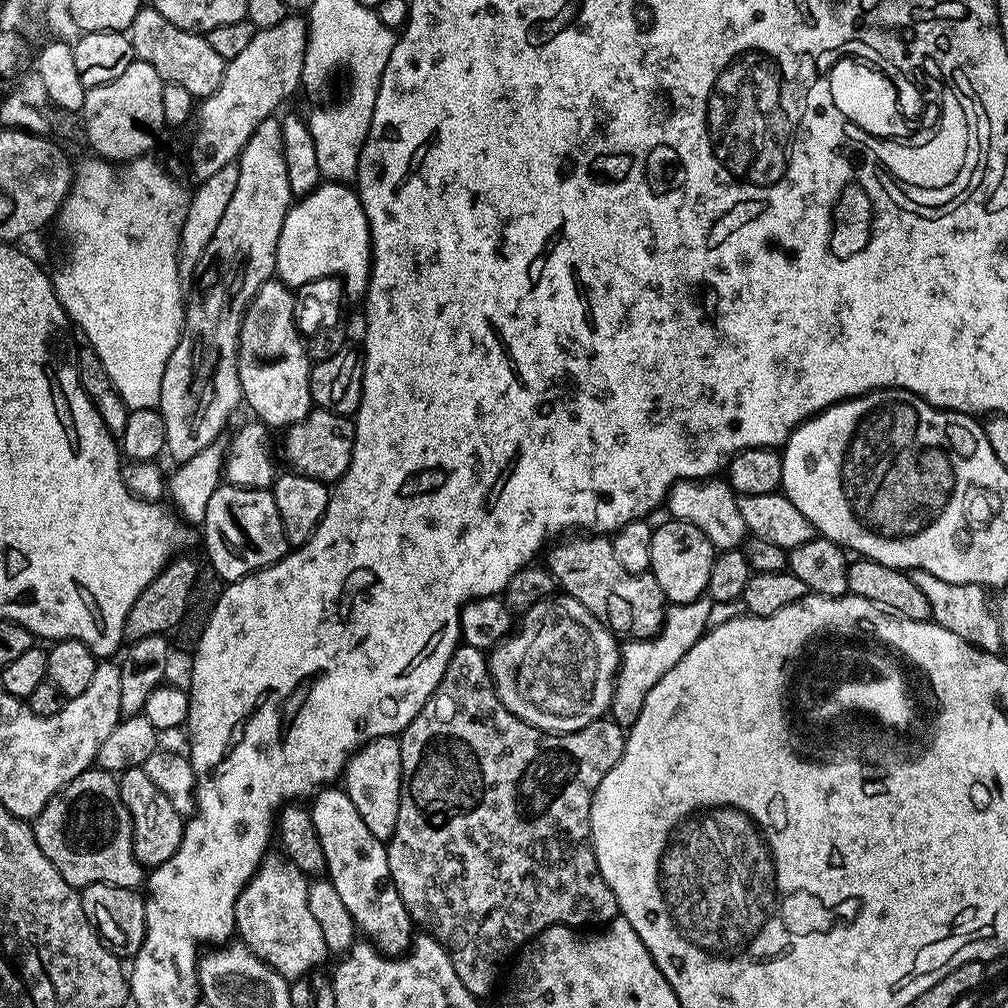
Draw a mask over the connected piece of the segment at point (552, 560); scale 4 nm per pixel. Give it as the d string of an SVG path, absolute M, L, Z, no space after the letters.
M576 534L556 543L547 549L548 571L556 579L557 585L586 606L594 618L598 618L613 634L625 641L649 640L660 631L666 611L664 592L651 574L630 574L630 570L626 570L618 558L614 558L614 546L607 535Z

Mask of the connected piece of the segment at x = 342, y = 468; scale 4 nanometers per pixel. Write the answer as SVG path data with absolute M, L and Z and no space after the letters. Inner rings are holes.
M313 407L298 422L294 422L283 433L284 456L288 459L287 467L294 472L301 472L315 480L335 482L348 472L354 454L356 425L349 417L339 416L330 410Z

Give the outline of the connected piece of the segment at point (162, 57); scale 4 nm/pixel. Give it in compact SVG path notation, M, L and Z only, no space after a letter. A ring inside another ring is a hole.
M144 6L134 18L130 39L136 51L136 59L150 62L165 84L177 83L188 90L193 98L203 98L218 90L226 62L201 33L187 32L185 28L174 26L174 22L162 18L156 8Z

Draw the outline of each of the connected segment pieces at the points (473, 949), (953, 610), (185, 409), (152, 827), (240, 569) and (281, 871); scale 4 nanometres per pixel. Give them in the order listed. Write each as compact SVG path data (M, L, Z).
M466 643L454 650L450 662L446 666L446 674L442 674L442 682L434 690L434 694L422 706L422 710L399 733L400 753L402 754L402 786L398 802L398 826L394 826L394 834L387 840L388 861L390 862L390 878L412 916L413 925L420 924L427 935L433 936L446 950L450 962L454 962L454 974L462 978L462 986L470 990L477 998L484 995L496 984L496 975L500 972L500 963L534 939L539 932L555 924L569 926L603 926L609 920L617 919L620 907L614 898L614 890L602 878L598 870L596 855L592 849L592 831L590 830L590 810L592 799L609 770L622 758L626 743L625 729L615 724L610 718L592 721L577 732L543 732L510 714L492 685L492 675L488 669L488 657L485 649L475 648Z
M911 570L914 586L926 594L926 602L930 602L931 619L950 630L950 634L958 634L967 644L980 648L983 652L999 653L1005 647L1000 633L1000 623L996 617L989 593L978 584L955 584L942 582L942 578L934 578L926 570Z
M273 115L258 122L258 130L250 134L250 140L240 151L238 187L230 198L230 206L226 206L226 214L222 214L222 222L218 222L218 230L214 230L214 238L210 238L210 246L206 246L206 254L202 254L202 262L198 262L192 274L193 288L192 292L190 288L187 293L184 309L184 332L180 336L178 346L174 346L174 354L170 354L170 362L166 362L166 374L162 374L162 394L158 411L162 414L166 426L164 447L167 455L172 455L176 462L194 458L206 446L219 441L222 436L220 431L227 426L232 411L238 406L241 407L236 355L240 345L242 318L257 290L265 282L273 279L276 271L276 247L282 234L282 222L293 203L290 178L286 178L282 126L280 120Z
M144 767L127 769L119 773L118 783L122 802L126 810L130 810L132 829L134 830L134 858L145 870L162 866L162 862L170 862L178 850L184 837L185 817L174 810L174 806L166 799L166 794L154 786L154 781L146 775Z
M227 482L221 483L206 505L202 529L204 548L208 551L207 563L225 582L241 580L243 576L248 576L259 568L278 562L290 551L290 545L282 530L282 518L278 518L278 506L274 506L274 498L267 488L240 488Z
M269 854L261 860L259 870L242 890L236 903L236 932L244 947L289 982L305 976L307 972L317 971L323 965L320 963L330 956L326 942L322 939L322 926L318 926L314 914L310 914L310 902L306 900L309 883L309 877L298 870L298 866L294 866L294 862L290 862L287 856Z

